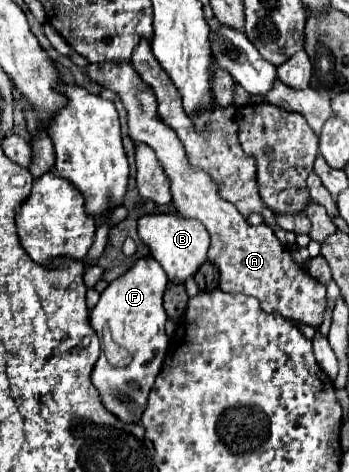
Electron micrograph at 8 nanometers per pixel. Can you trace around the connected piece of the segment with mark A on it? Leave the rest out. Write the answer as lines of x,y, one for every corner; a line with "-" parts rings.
108,63
108,65
88,65
86,67
92,81
100,83
106,89
116,91
122,97
122,103
128,111
128,129
130,137
136,143
146,143
156,151
158,161
162,163
166,175
170,175
172,203
176,205
182,217
198,219
210,233
208,261
220,269
220,289
226,293
246,293
256,297
264,311
280,313
282,317
306,323
318,329
324,321
326,311
326,285
310,277
300,265
294,263
290,249
282,247
278,237
268,225
250,225
238,209
218,195
216,183
206,175
206,171
192,167
186,159
184,147
174,129
164,125
156,113
156,97
142,83
130,63

